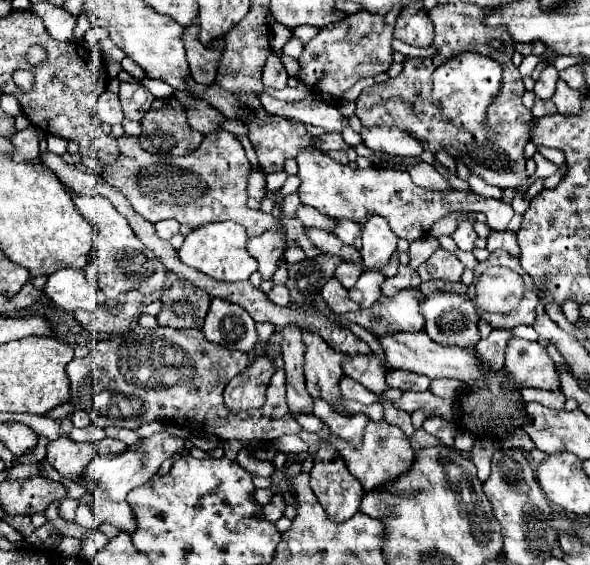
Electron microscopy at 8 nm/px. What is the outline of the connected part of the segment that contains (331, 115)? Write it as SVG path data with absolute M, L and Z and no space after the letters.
M260 94L260 104L268 114L298 120L302 124L320 126L326 132L340 132L344 126L348 126L346 118L340 114L338 106L326 104L316 96L308 96L300 102L282 102L268 94Z

